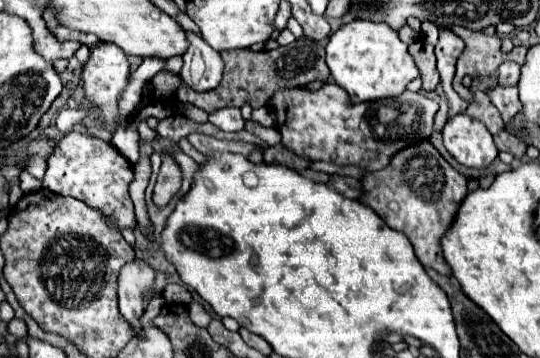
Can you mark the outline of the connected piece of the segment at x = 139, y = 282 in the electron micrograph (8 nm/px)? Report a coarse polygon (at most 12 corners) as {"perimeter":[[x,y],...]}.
{"perimeter":[[143,261],[119,273],[119,309],[141,335],[143,295],[155,271]]}

